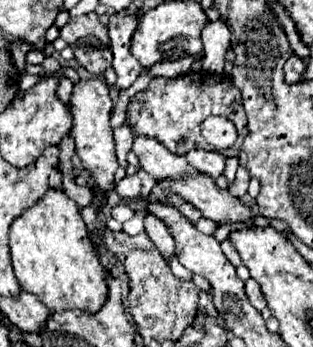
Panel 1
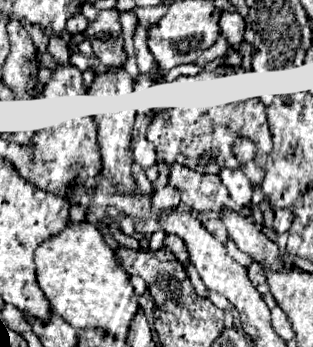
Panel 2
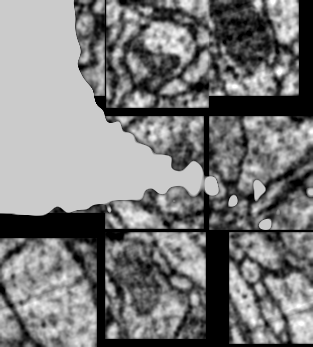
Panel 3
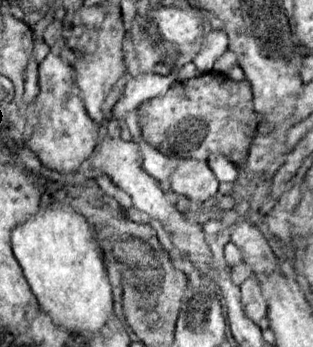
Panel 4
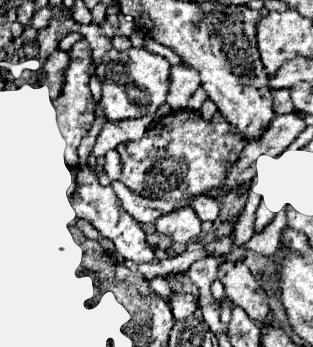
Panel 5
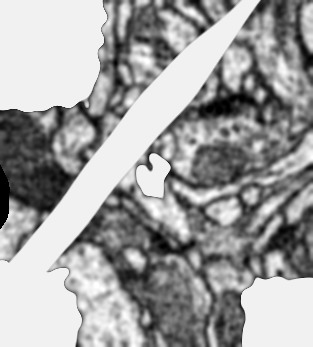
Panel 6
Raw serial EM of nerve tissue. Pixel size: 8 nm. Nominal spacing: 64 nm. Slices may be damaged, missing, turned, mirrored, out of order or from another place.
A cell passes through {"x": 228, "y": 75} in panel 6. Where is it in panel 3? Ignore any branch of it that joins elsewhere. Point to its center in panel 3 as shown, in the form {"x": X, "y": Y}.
{"x": 205, "y": 59}

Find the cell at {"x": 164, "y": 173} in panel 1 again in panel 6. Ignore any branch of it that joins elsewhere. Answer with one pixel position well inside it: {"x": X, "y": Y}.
{"x": 229, "y": 211}

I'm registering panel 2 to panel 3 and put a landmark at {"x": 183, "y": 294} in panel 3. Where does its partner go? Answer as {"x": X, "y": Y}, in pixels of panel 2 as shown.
{"x": 214, "y": 306}

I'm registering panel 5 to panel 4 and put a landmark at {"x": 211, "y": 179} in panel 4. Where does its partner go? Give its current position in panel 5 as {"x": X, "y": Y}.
{"x": 193, "y": 218}

